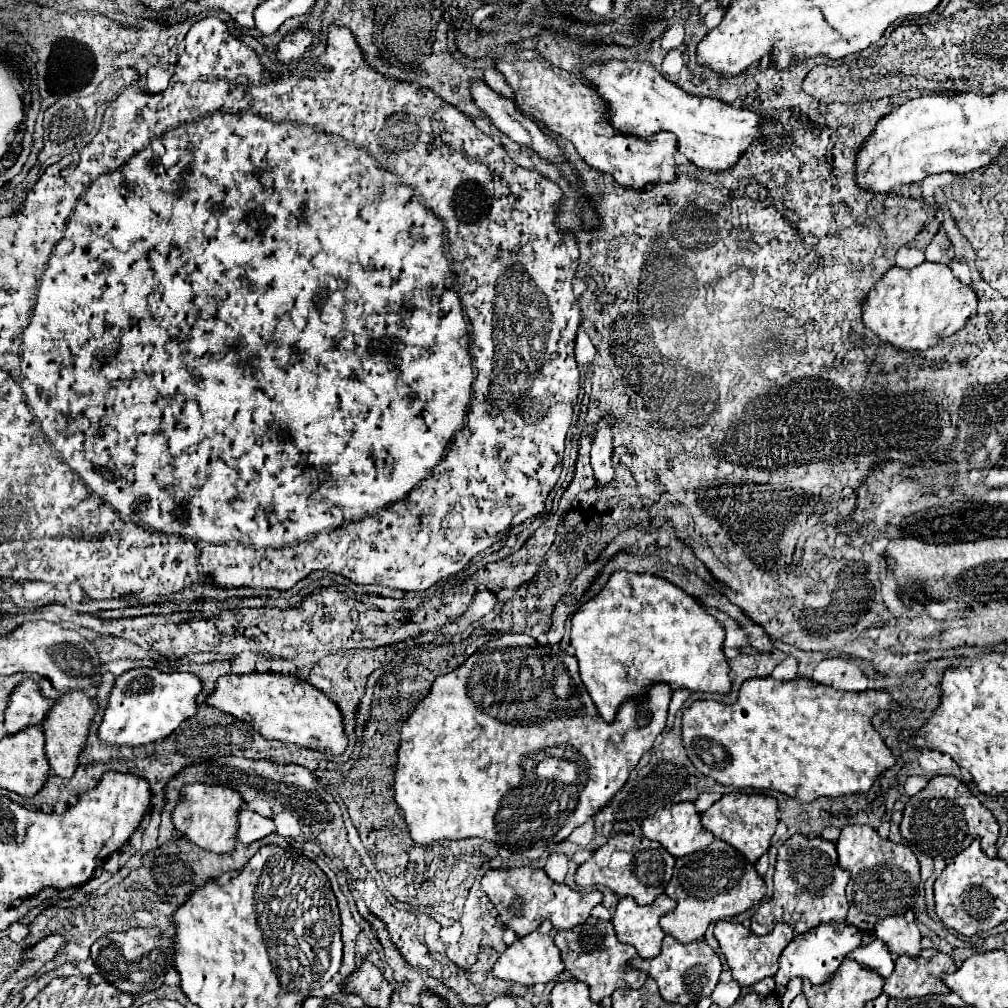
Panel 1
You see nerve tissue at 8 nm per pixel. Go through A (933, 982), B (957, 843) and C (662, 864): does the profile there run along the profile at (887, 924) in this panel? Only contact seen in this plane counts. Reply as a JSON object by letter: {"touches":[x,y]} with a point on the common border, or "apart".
{"A":{"touches":[910,956]},"B":"apart","C":"apart"}

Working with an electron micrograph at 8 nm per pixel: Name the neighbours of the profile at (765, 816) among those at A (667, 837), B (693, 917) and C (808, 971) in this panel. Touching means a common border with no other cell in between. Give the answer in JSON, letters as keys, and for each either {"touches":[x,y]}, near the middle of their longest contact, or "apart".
{"A":{"touches":[706,828]},"B":{"touches":[736,849]},"C":"apart"}

